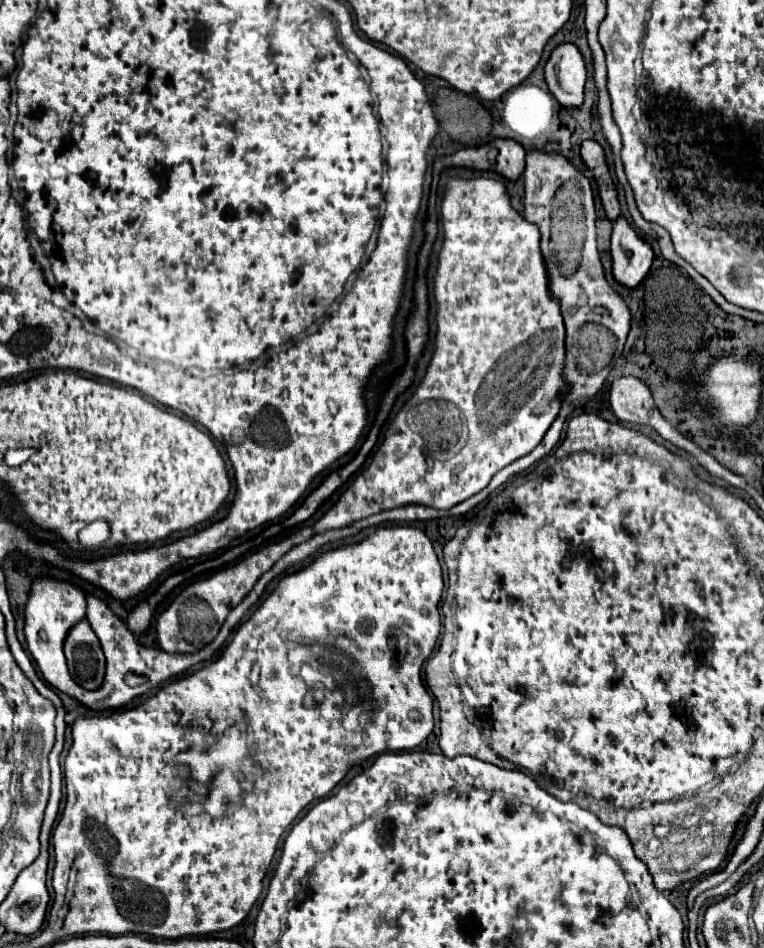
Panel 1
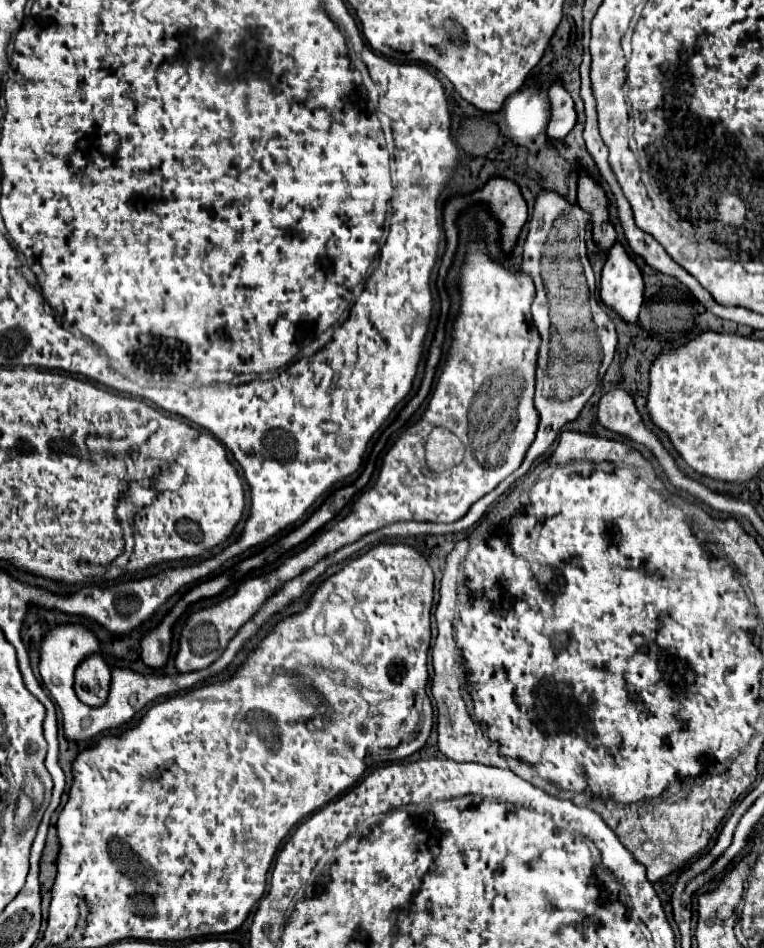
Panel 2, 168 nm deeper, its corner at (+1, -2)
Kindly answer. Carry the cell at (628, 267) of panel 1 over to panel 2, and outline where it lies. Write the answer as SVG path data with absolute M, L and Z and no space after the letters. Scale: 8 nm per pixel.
M615 243L607 255L599 295L601 301L625 323L639 323L639 309L643 305L643 277L621 243Z

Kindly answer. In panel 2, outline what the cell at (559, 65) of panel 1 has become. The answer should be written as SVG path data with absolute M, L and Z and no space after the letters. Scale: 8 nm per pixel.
M559 81L551 85L549 99L551 99L551 119L549 119L545 135L549 141L561 141L573 129L577 121L577 113L573 109L573 99L561 87Z

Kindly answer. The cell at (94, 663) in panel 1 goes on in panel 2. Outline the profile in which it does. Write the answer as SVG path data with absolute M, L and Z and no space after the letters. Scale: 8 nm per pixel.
M99 653L87 657L75 675L77 697L89 707L101 707L107 701L111 683L111 669Z

